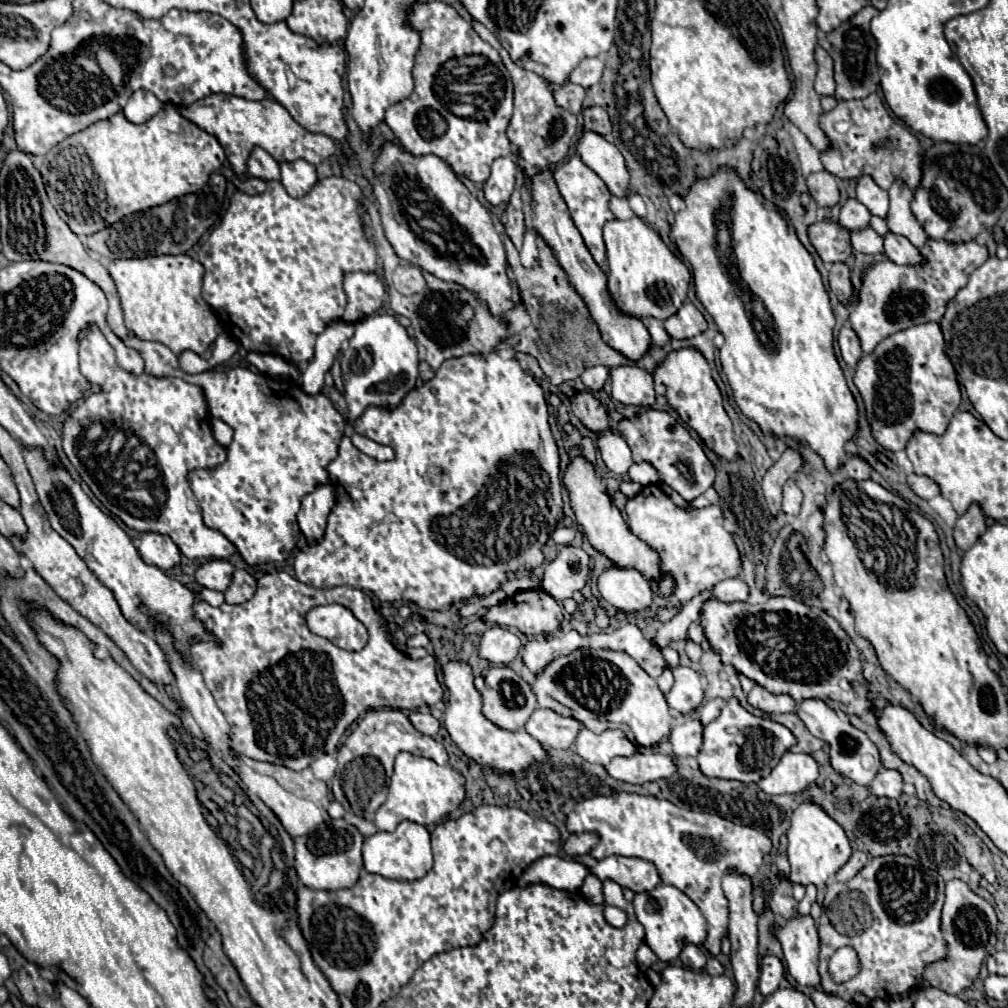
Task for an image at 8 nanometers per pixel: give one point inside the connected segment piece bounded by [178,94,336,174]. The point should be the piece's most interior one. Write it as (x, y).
(240, 124)

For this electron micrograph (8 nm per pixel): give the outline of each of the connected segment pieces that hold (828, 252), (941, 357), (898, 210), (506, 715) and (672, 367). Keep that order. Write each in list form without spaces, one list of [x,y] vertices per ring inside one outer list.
[[[828,218],[810,224],[808,238],[822,262],[844,262],[852,254],[848,228],[840,228],[838,222],[832,222]]]
[[[934,322],[912,326],[908,330],[902,330],[902,332],[896,332],[884,338],[874,348],[874,352],[864,354],[860,358],[856,372],[854,372],[854,384],[864,398],[866,418],[872,426],[874,438],[886,450],[892,450],[892,452],[904,450],[912,432],[916,430],[924,430],[930,434],[942,434],[960,406],[960,384],[956,380],[956,370],[944,352],[944,338],[942,338],[940,326]]]
[[[894,180],[892,186],[888,188],[888,194],[890,194],[890,208],[888,208],[886,222],[890,232],[906,236],[916,248],[924,246],[928,236],[910,210],[910,202],[914,198],[912,190],[902,180]]]
[[[498,666],[486,672],[482,714],[504,730],[520,730],[538,708],[528,682],[512,668]]]
[[[686,346],[680,350],[670,350],[662,364],[654,370],[654,382],[666,386],[666,400],[678,412],[678,416],[698,432],[708,448],[726,460],[738,456],[736,442],[732,440],[732,422],[722,406],[722,394],[712,380],[712,370],[702,352],[696,346]]]

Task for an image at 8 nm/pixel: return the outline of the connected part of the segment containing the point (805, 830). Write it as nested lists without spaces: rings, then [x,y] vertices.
[[[802,802],[794,814],[788,830],[788,860],[790,860],[790,880],[796,884],[824,886],[830,874],[836,874],[850,858],[852,848],[844,828],[832,820],[816,802]]]

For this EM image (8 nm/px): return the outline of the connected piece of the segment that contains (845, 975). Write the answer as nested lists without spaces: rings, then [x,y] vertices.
[[[848,946],[838,948],[828,962],[828,972],[834,982],[846,982],[852,976],[856,976],[858,970],[860,970],[860,962],[858,962],[856,950]]]

